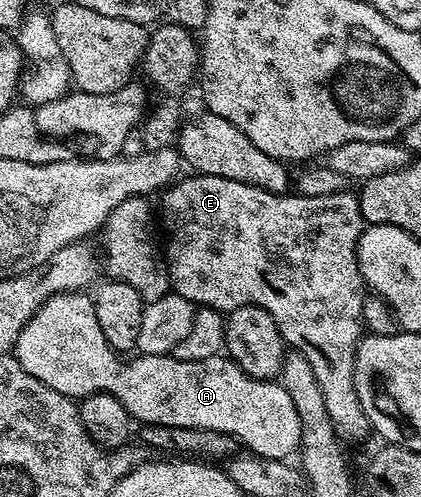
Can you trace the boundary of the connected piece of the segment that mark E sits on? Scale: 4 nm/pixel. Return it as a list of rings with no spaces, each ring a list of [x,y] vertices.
[[[194,172],[189,176],[193,177],[182,176],[180,179],[174,180],[173,184],[160,194],[160,197],[162,196],[161,217],[165,220],[165,261],[163,257],[163,265],[168,272],[172,292],[191,301],[194,306],[207,309],[232,311],[239,307],[257,305],[260,309],[267,310],[271,319],[275,319],[275,327],[279,327],[279,335],[285,340],[286,346],[292,352],[303,355],[303,359],[307,359],[307,363],[311,363],[311,371],[315,371],[315,379],[319,382],[319,391],[323,391],[323,403],[327,407],[331,427],[335,427],[342,442],[361,441],[365,436],[370,436],[369,420],[367,415],[363,415],[363,403],[359,403],[359,391],[355,391],[357,347],[361,344],[363,336],[361,312],[367,296],[367,286],[365,280],[361,278],[361,268],[357,262],[357,241],[361,237],[363,228],[361,202],[358,194],[346,191],[318,197],[282,195],[247,183],[239,183],[235,179],[223,179],[219,175]]]

